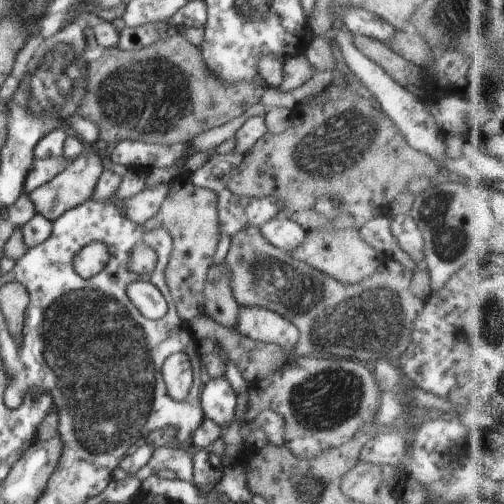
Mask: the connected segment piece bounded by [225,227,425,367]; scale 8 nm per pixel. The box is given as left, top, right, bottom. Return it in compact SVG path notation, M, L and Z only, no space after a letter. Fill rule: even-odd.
M258 227L244 228L244 230L240 230L238 234L234 234L234 237L231 238L225 262L226 270L230 272L230 292L232 296L234 296L234 300L238 306L244 306L244 308L246 308L246 306L257 306L276 312L277 314L280 314L280 316L284 316L286 320L290 320L290 322L300 330L300 338L298 338L298 342L296 342L296 346L294 346L294 350L292 350L296 357L314 356L326 357L327 359L350 358L357 362L364 363L368 367L371 367L378 360L395 360L397 356L402 355L403 352L406 351L408 344L411 342L412 328L415 326L416 318L418 318L418 312L425 306L424 301L418 299L411 292L411 279L413 278L414 272L395 259L387 259L385 263L382 262L377 270L374 270L374 273L370 274L370 277L362 280L361 283L354 283L352 286L344 286L340 281L314 269L312 266L309 266L300 260L294 259L288 252L279 249L270 243L263 236L263 233Z

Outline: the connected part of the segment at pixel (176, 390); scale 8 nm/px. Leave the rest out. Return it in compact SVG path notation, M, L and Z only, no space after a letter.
M180 352L166 358L161 367L161 377L164 380L167 394L174 402L186 400L194 382L194 374L188 354Z

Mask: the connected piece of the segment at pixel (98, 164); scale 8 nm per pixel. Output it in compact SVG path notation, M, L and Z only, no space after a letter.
M90 147L76 159L70 160L69 166L52 178L50 182L46 182L43 186L36 188L29 198L33 203L35 213L44 216L46 220L57 220L66 210L82 205L85 201L90 200L94 196L96 184L102 175L102 153L96 147Z

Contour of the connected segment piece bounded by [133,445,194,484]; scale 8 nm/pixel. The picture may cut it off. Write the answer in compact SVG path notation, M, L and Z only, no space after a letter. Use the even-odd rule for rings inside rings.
M178 445L174 448L155 448L152 458L133 477L143 481L152 474L160 475L160 471L171 472L180 481L194 484L192 454Z

